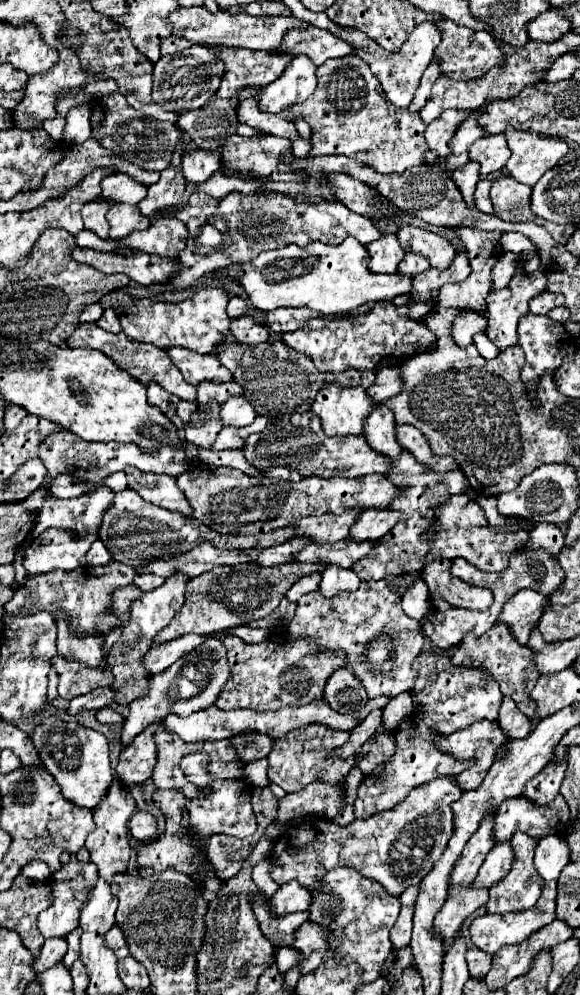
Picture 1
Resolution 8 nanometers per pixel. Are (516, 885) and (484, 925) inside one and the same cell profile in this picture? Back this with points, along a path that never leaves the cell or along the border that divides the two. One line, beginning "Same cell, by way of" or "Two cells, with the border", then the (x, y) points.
Two cells, with the border (486, 913), (506, 914), (507, 912), (521, 912), (521, 910), (532, 908), (537, 903), (545, 882)

